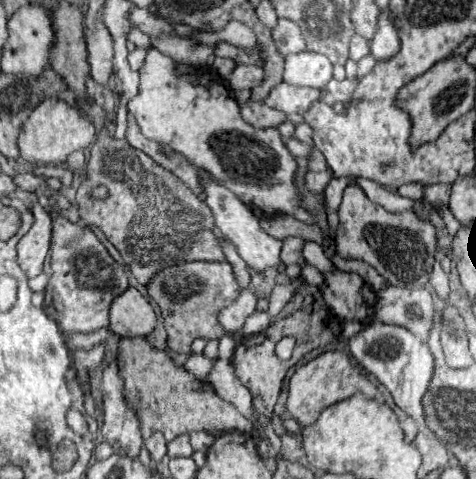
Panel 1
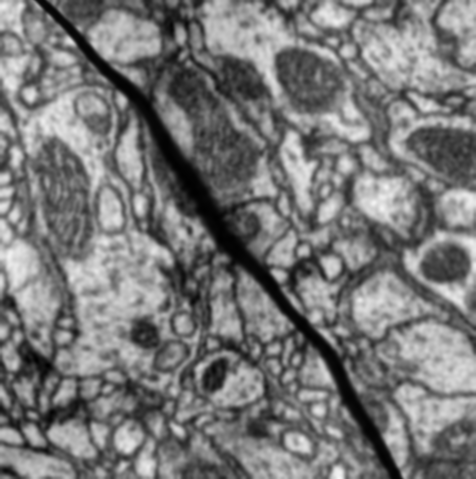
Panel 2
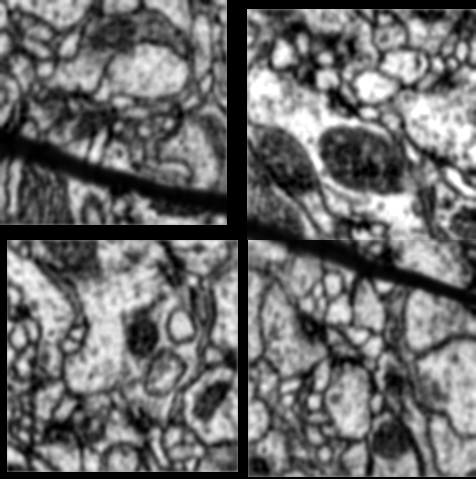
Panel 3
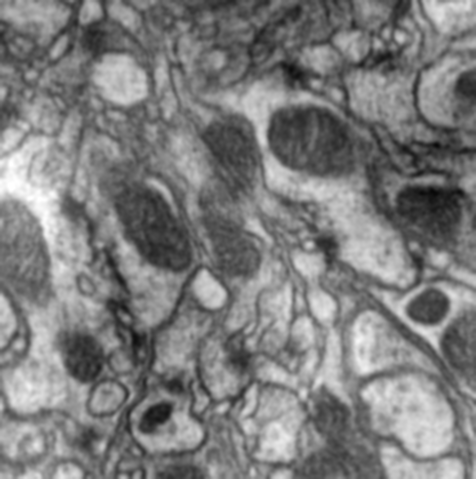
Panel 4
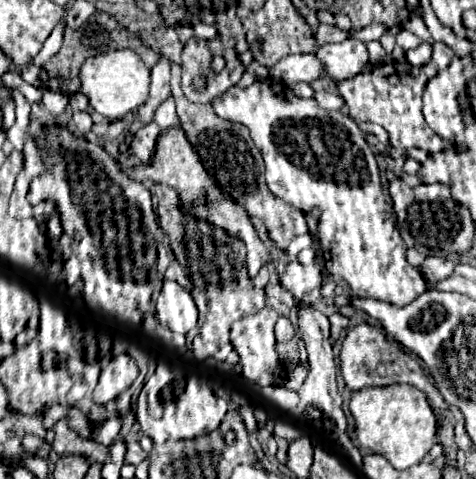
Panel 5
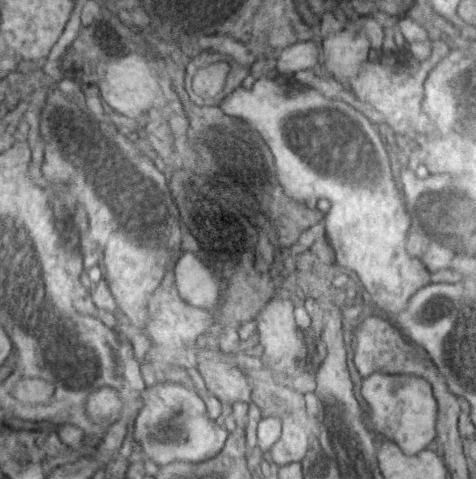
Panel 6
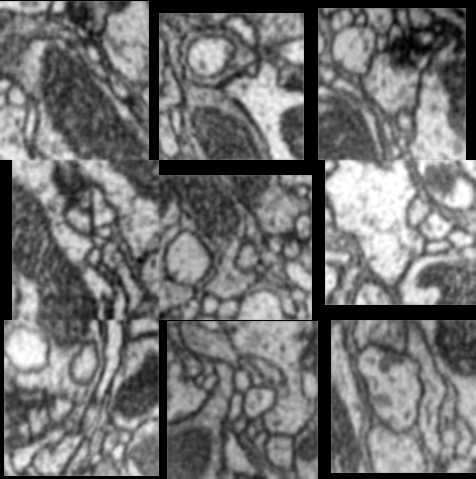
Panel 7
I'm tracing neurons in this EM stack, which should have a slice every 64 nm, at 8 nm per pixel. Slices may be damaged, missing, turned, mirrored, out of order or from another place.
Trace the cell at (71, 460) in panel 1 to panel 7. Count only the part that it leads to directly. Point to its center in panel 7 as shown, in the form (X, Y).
(86, 365)

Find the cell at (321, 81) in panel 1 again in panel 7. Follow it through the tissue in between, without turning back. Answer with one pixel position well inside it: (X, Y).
(355, 48)

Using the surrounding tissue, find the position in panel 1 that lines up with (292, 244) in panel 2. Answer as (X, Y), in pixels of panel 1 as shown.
(246, 317)

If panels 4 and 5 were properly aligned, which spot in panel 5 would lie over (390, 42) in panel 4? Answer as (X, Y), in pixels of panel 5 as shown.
(393, 46)

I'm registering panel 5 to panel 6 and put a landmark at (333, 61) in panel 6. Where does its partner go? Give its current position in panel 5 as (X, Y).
(328, 75)

